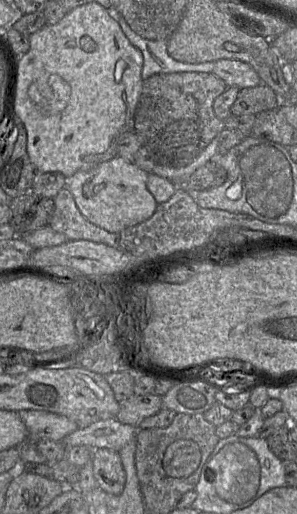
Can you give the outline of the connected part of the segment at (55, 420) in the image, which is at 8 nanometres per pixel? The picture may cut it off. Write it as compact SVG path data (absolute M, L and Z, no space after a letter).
M21 410L18 413L31 441L61 441L79 428L66 416L43 410Z

